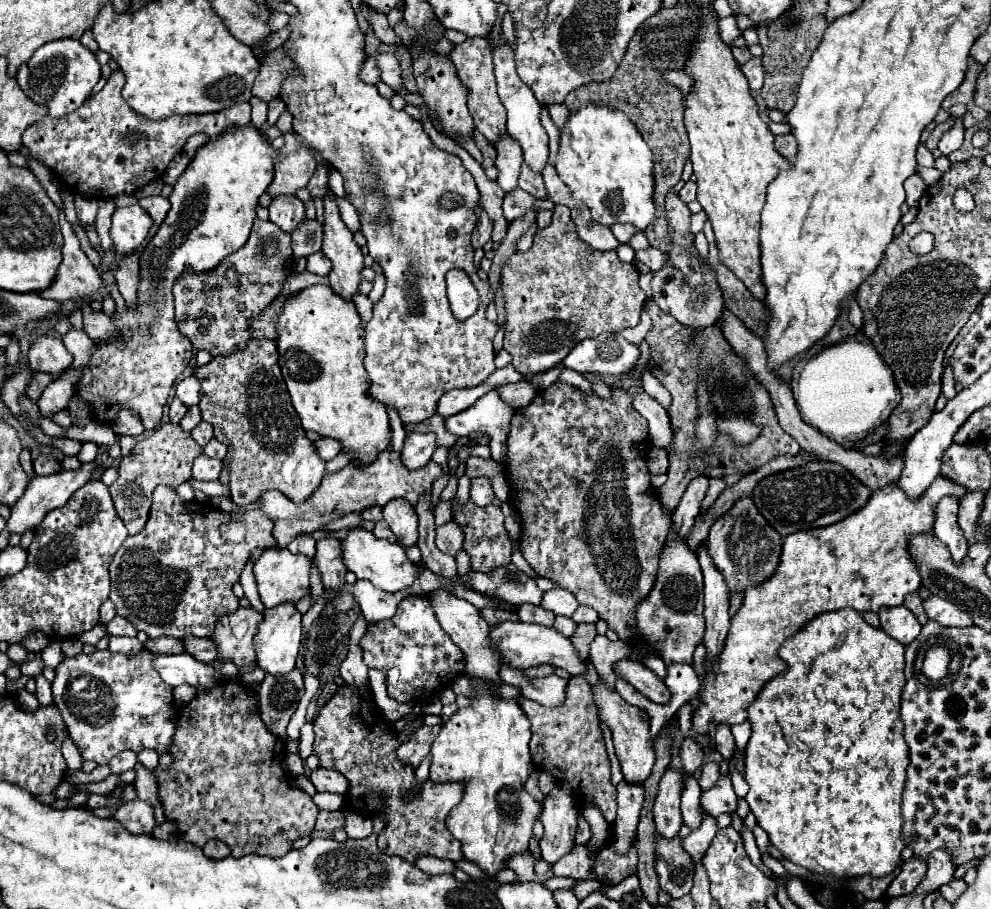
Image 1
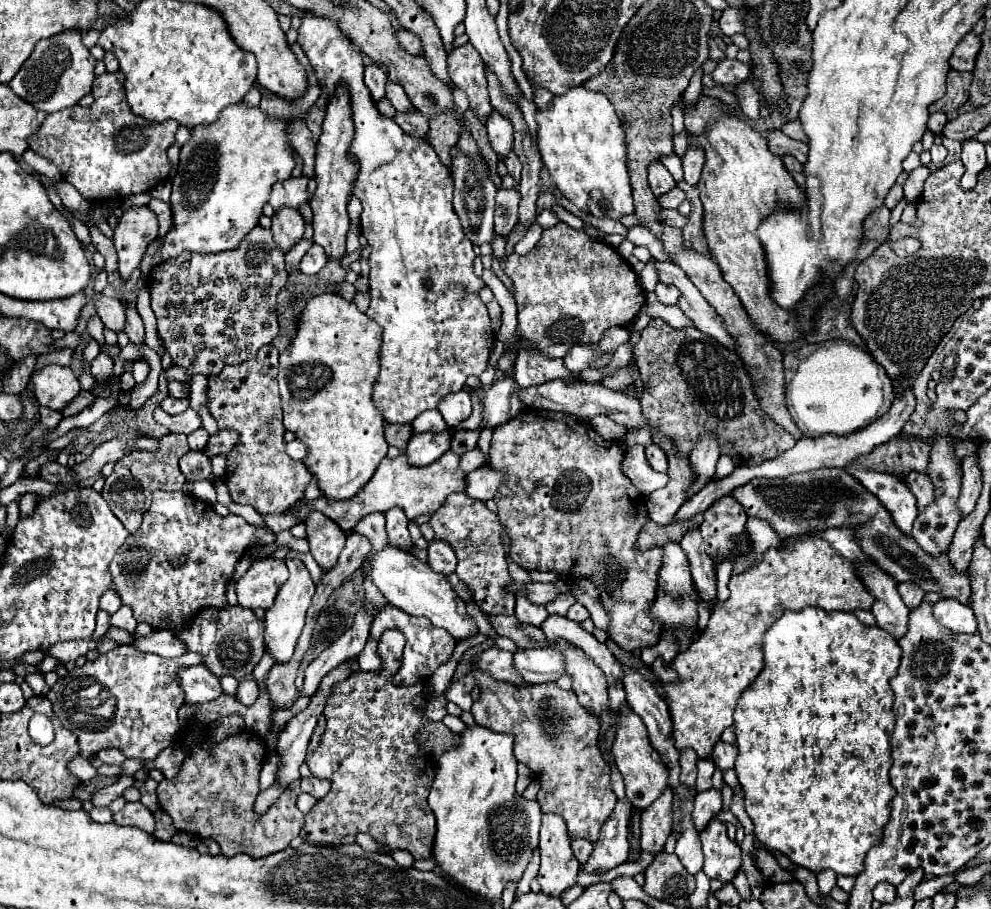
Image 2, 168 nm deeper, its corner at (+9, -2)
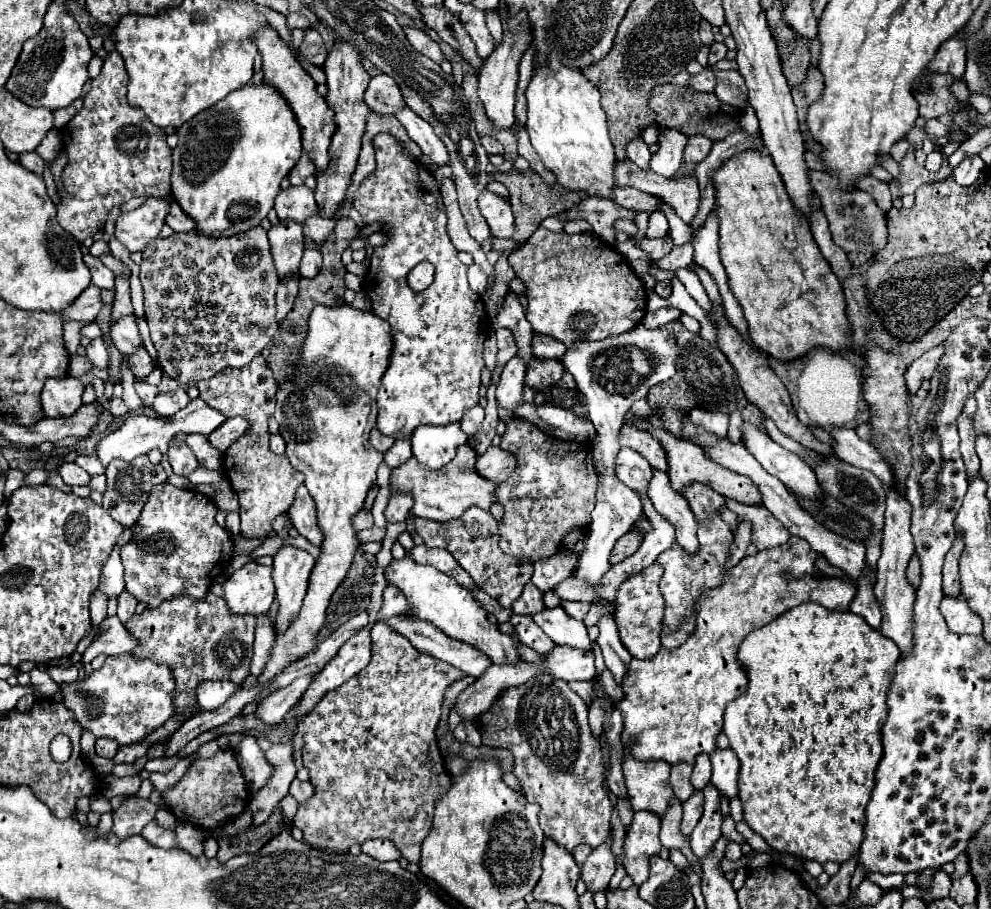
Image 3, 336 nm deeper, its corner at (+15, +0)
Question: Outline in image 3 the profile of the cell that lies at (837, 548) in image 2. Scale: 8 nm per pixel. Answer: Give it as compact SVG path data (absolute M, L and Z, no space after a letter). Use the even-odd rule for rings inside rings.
M791 536L789 542L783 544L783 546L775 546L775 548L771 548L771 550L757 552L757 554L753 554L753 556L745 556L737 566L731 568L727 584L723 584L721 588L715 588L709 596L705 596L705 600L701 600L701 604L697 606L697 626L695 626L695 632L687 638L687 642L683 642L683 644L681 644L679 648L675 648L675 650L665 650L665 648L661 648L661 650L651 658L651 662L649 662L649 660L637 660L637 658L631 660L629 672L627 672L627 676L625 676L625 684L621 684L621 686L623 686L623 692L625 692L625 698L623 698L621 702L617 702L617 708L621 710L623 720L625 720L623 740L625 740L625 742L629 742L629 740L635 742L635 746L633 746L633 756L635 756L635 758L639 758L639 760L659 760L659 758L661 758L661 760L665 760L665 762L669 762L669 764L673 766L673 764L677 764L677 762L695 764L695 758L697 758L699 754L703 754L703 752L711 754L711 752L717 748L717 734L723 730L723 710L725 710L725 704L727 704L729 700L735 700L737 696L741 696L741 694L747 690L747 674L745 674L745 668L741 666L741 662L739 662L739 658L737 658L737 650L739 650L739 644L743 642L743 638L745 638L751 630L761 628L763 624L775 620L775 618L781 616L783 612L787 612L787 610L791 610L793 606L799 606L799 604L803 604L803 602L817 602L817 604L821 604L821 606L825 606L825 608L841 610L841 612L849 608L849 604L853 602L853 598L855 598L855 594L857 594L857 586L855 586L853 582L849 582L849 580L833 578L833 576L821 574L821 572L817 570L817 566L815 566L817 558L819 558L819 554L813 552L813 550L809 548L809 544L807 544L803 538L797 538L797 536Z

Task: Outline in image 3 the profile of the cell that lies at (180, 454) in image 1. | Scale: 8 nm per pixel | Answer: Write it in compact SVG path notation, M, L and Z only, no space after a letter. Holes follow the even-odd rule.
M139 456L137 460L131 460L129 464L115 460L113 464L107 466L105 476L107 476L107 490L103 494L103 508L113 520L123 524L125 528L131 528L137 522L141 508L145 506L145 500L149 496L149 490L157 484L167 482L165 468L161 464L153 464L147 456Z

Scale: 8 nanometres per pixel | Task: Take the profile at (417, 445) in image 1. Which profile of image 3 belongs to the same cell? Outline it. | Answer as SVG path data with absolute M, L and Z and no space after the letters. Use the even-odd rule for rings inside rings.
M459 424L447 426L419 426L413 436L413 456L425 468L441 468L453 460L455 450L467 442L467 434L461 432Z

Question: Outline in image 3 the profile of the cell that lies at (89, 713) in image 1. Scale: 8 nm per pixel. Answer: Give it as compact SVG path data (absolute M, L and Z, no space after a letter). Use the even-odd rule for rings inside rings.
M129 654L109 656L99 670L93 670L83 680L61 684L63 704L73 712L75 722L97 738L111 738L119 746L143 742L153 730L163 726L173 712L175 680L167 664L137 660Z

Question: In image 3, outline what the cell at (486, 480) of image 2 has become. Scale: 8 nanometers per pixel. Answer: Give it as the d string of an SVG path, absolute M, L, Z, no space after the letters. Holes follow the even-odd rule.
M491 446L483 456L477 458L475 470L485 480L491 480L493 484L501 484L515 470L515 456L505 452L505 450L501 450L501 448L497 448L497 446Z

